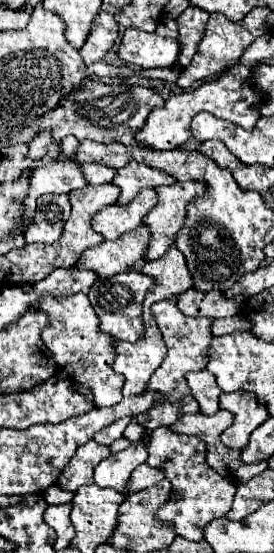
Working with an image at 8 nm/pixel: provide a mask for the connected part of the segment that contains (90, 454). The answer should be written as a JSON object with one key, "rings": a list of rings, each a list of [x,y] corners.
{"rings":[[[90,440],[88,444],[82,444],[76,454],[70,458],[66,468],[62,470],[58,478],[58,486],[68,492],[76,492],[80,486],[92,484],[92,474],[98,462],[102,462],[106,456],[110,456],[110,448],[96,444]]]}

